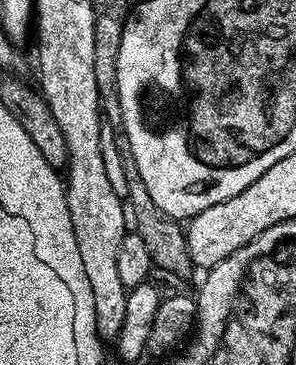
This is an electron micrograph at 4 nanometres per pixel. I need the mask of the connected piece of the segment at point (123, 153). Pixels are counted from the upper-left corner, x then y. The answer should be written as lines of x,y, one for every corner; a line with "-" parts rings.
125,132
119,135
114,134
114,142
117,145
118,157
121,159
122,169
125,172
126,204
130,213
130,218
134,220
134,232
145,241
146,248
149,249
150,258
153,265
178,278
188,278
194,273
192,258
189,256
188,239
185,229
173,218
162,213
154,200
150,197
150,192
143,183
142,174
138,172
134,154
130,151
130,138

